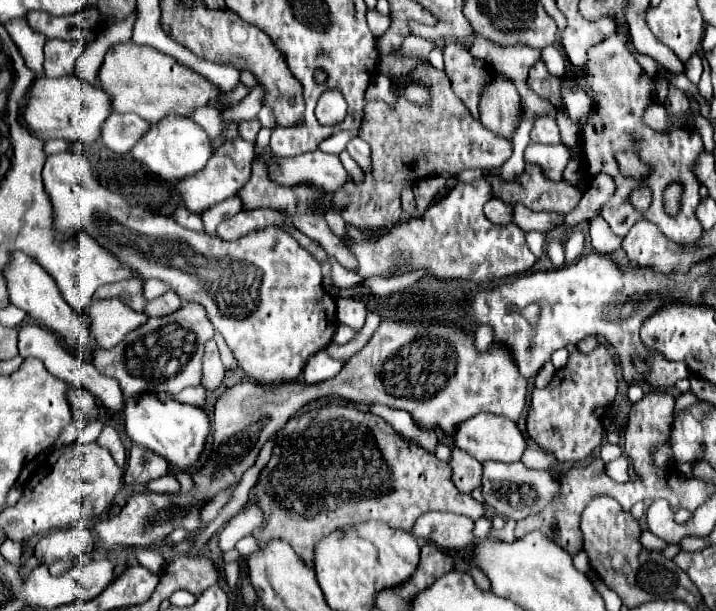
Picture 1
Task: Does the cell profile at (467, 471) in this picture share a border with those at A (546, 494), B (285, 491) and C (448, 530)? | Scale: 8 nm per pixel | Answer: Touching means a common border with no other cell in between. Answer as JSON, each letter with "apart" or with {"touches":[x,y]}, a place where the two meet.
{"A":{"touches":[481,476]},"B":{"touches":[454,484]},"C":"apart"}

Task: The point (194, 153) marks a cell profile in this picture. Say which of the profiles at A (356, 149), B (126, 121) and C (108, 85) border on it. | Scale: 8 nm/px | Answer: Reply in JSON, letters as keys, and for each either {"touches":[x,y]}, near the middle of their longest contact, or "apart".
{"A":"apart","B":{"touches":[139,139]},"C":{"touches":[168,117]}}

